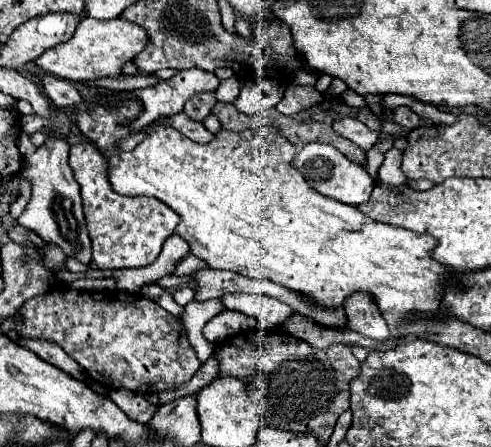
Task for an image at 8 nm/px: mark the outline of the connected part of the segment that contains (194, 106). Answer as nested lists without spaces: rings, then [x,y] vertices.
[[[204,91],[204,93],[196,93],[194,97],[190,97],[184,105],[184,113],[196,121],[202,121],[210,111],[212,107],[218,103],[214,91]]]

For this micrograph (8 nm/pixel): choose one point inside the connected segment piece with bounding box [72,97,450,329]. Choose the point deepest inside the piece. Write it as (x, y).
(242, 207)

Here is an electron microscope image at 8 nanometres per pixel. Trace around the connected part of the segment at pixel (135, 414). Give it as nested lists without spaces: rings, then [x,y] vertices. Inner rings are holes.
[[[116,389],[116,391],[110,391],[108,397],[134,421],[148,423],[152,419],[152,415],[156,413],[156,407],[150,405],[144,395],[138,395],[138,393],[126,391],[126,389]]]

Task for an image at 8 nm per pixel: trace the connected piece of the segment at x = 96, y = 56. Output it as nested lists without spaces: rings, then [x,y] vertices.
[[[84,17],[74,35],[48,51],[44,51],[38,61],[34,61],[42,71],[68,79],[68,81],[94,81],[100,77],[118,77],[122,75],[124,63],[132,61],[144,47],[148,45],[148,35],[144,33],[144,27],[134,25],[126,19],[110,19],[110,21],[98,21],[92,17]]]

